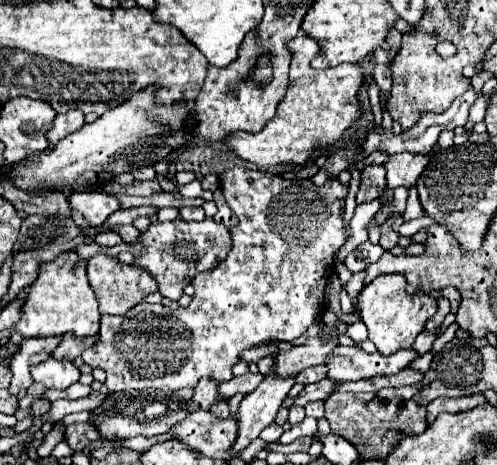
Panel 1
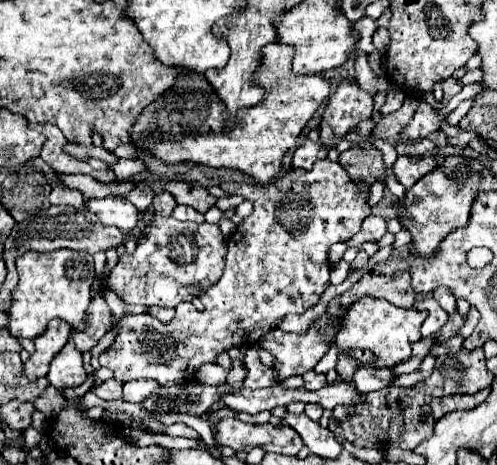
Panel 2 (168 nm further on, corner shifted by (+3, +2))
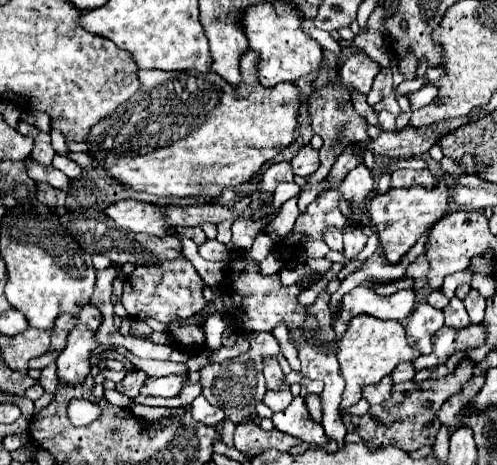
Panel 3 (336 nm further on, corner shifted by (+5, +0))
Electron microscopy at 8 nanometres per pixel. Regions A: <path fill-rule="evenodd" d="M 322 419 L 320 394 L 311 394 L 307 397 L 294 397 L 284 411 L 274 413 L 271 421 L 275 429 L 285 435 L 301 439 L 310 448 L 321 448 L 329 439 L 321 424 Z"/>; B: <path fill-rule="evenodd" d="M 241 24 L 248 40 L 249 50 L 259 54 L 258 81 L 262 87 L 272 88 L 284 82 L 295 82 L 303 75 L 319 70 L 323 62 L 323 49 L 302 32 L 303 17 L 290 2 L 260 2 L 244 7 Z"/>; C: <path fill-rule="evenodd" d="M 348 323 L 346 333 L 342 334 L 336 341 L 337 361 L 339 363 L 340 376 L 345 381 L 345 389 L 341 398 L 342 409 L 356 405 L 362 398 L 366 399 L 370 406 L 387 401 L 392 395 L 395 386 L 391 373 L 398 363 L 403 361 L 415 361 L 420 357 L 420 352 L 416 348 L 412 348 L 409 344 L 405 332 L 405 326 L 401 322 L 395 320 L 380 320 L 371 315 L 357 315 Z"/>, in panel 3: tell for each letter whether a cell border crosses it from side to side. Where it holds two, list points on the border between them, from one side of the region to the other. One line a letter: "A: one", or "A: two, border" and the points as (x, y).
A: two, border (305, 397), (304, 401), (309, 414), (320, 423)
B: one
C: two, border (390, 375), (387, 374), (378, 382), (368, 384), (362, 390), (363, 397)

